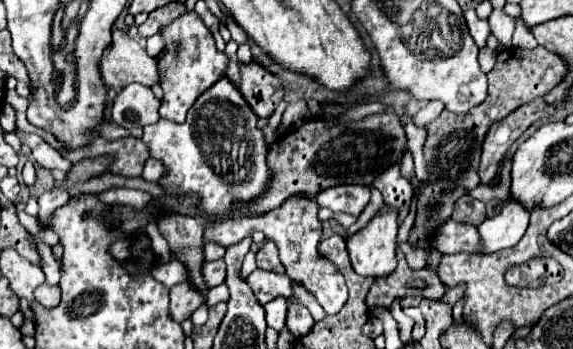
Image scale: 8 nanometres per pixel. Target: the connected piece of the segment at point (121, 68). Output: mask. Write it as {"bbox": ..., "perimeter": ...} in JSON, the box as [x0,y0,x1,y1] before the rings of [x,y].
{"bbox":[99,28,159,90],"perimeter":[[[113,28],[111,44],[99,60],[99,72],[103,76],[103,84],[115,90],[121,90],[131,82],[145,86],[159,82],[157,62],[145,52],[143,40],[133,40],[117,28]]]}

